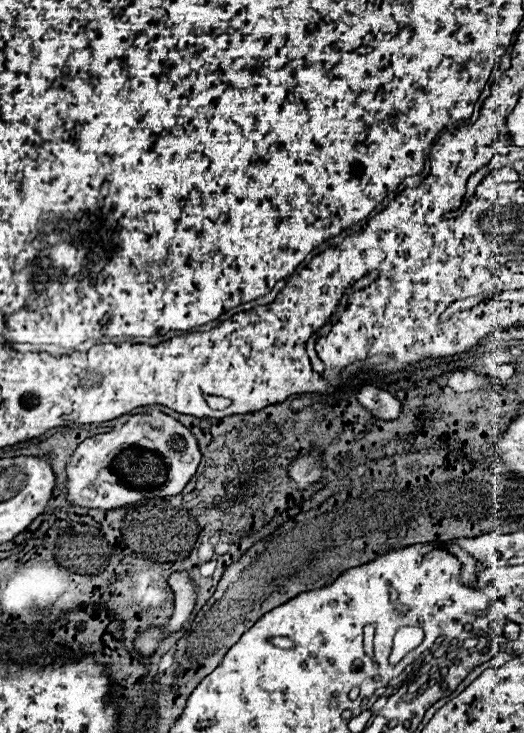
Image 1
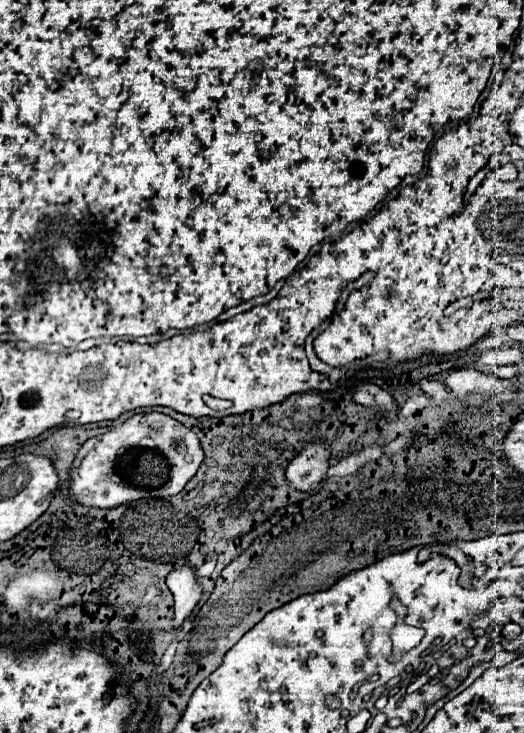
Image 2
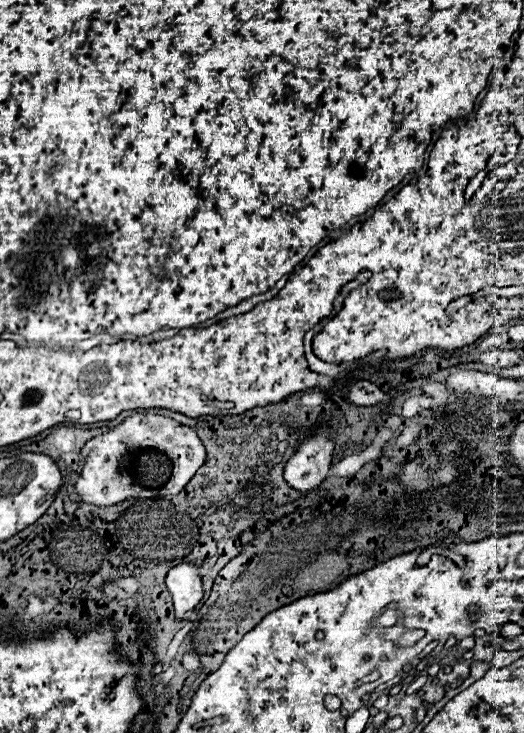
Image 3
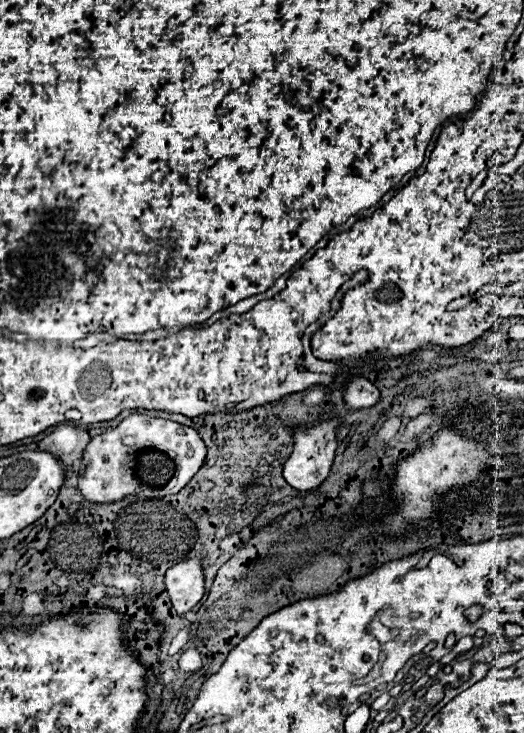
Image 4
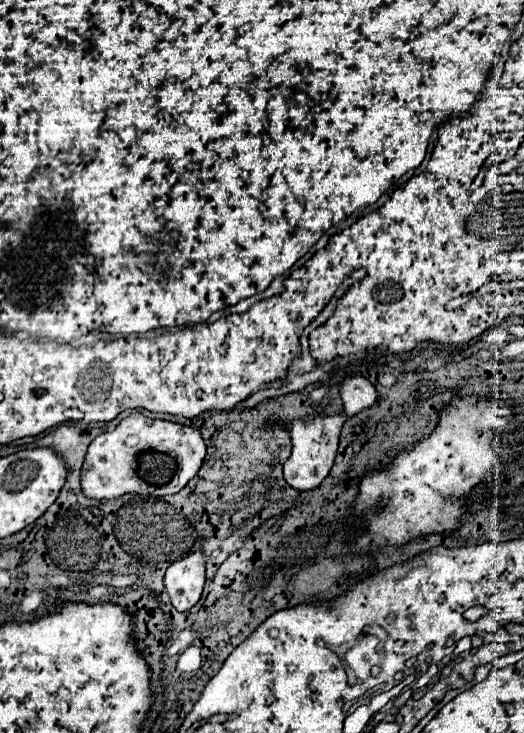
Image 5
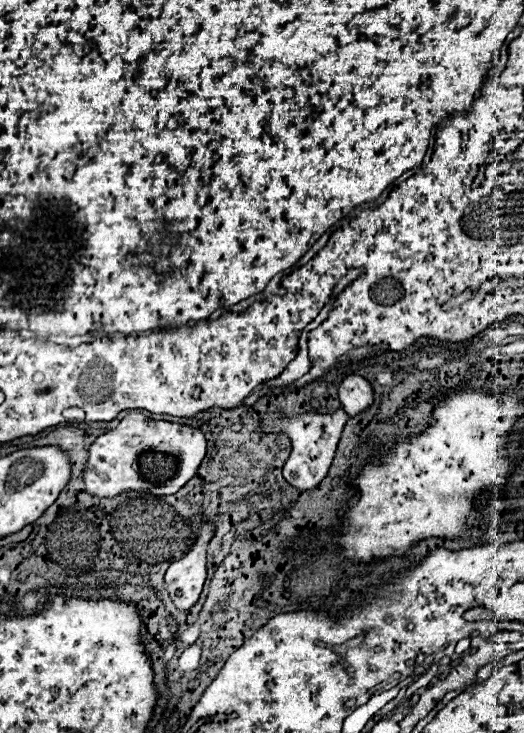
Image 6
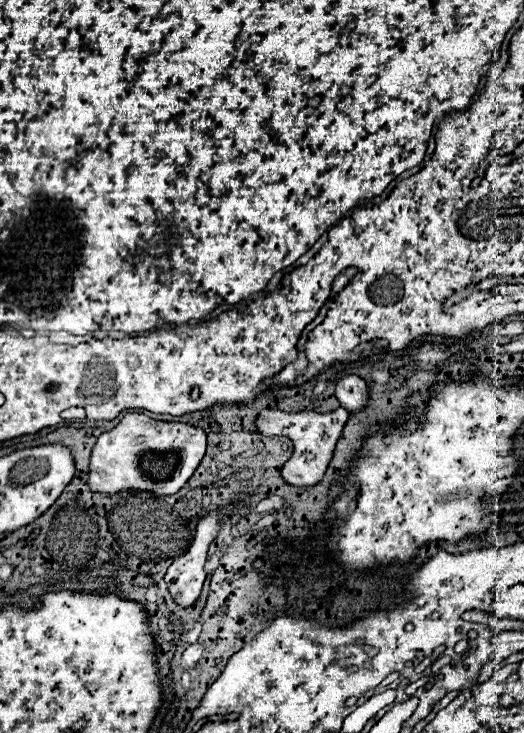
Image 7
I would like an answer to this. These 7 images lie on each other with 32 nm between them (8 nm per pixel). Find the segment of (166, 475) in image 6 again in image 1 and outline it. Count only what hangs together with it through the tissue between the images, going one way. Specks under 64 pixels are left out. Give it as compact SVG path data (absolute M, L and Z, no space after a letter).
M158 410L136 414L122 428L78 444L66 464L66 500L80 508L116 510L150 498L174 496L196 474L200 458L194 434L178 420Z

